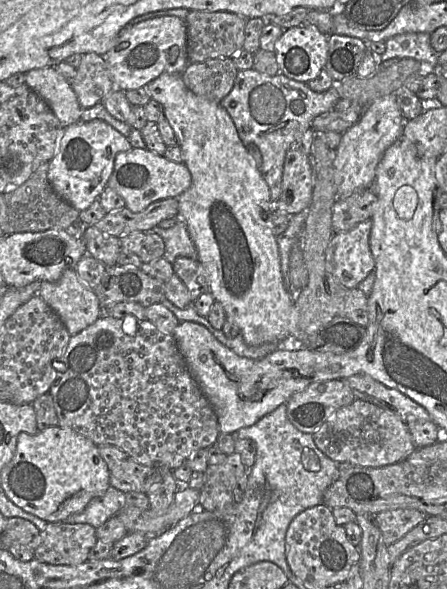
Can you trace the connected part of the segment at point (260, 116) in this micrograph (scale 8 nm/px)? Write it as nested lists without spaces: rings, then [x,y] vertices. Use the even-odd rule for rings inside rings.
[[[254,68],[238,71],[233,89],[220,101],[220,105],[233,120],[243,144],[255,144],[259,148],[262,155],[261,174],[269,187],[272,204],[277,202],[281,193],[287,151],[296,144],[298,136],[312,129],[313,120],[333,110],[339,99],[336,83],[326,92],[317,93],[306,83],[290,79],[281,72],[269,76]]]

